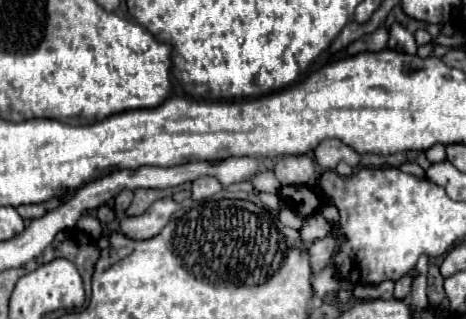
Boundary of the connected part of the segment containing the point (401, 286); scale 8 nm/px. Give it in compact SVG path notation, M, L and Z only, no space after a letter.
M409 273L403 275L397 283L395 283L395 299L405 299L411 293L411 283L415 277L411 277Z

